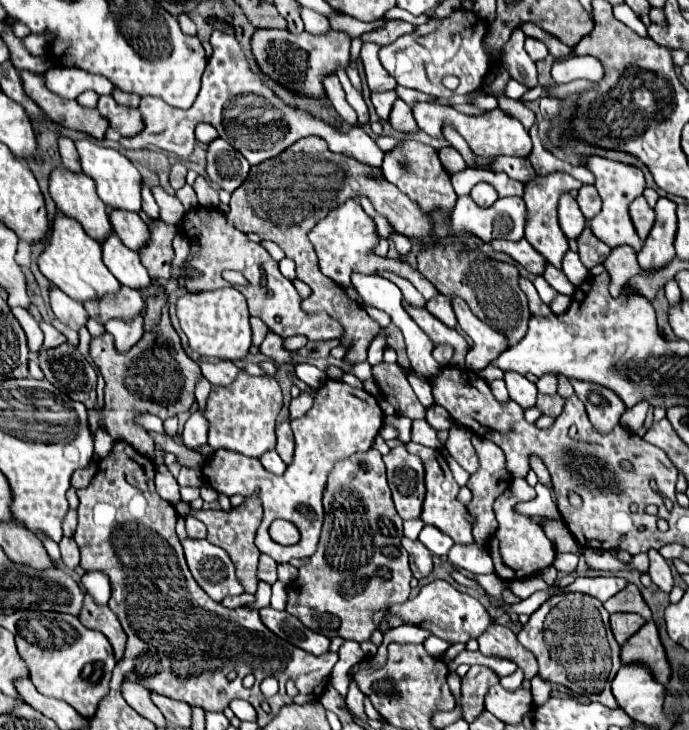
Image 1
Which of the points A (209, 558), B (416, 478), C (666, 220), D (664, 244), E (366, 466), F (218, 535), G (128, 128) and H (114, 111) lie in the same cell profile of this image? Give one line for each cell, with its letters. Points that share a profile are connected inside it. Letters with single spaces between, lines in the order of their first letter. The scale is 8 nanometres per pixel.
A
B
C D
E
F
G H

